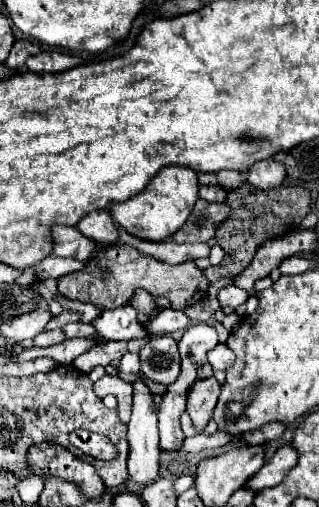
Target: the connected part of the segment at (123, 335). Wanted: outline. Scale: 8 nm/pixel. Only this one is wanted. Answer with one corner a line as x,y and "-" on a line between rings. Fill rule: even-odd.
124,305
120,309
112,309
108,313
100,313
92,327
96,329
96,335
104,341
118,341
118,339
142,339
146,337
144,325
136,319
136,311
132,305

